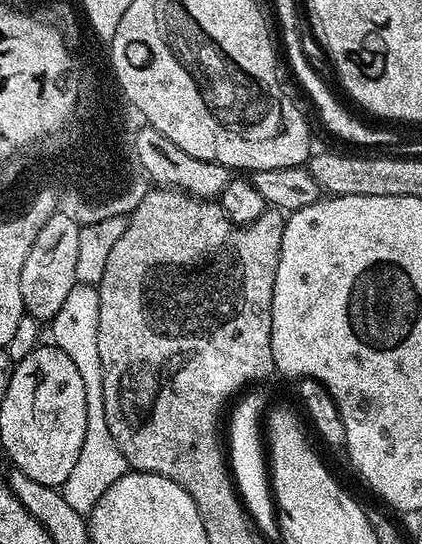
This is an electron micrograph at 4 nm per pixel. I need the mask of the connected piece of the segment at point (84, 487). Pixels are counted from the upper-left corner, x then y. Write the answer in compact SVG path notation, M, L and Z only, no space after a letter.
M77 284L68 291L68 299L64 299L64 307L56 311L56 315L49 322L48 328L52 336L52 344L72 363L76 363L76 371L80 371L80 380L84 382L84 399L88 407L88 427L84 427L84 444L80 447L80 455L68 479L60 487L64 499L68 499L68 507L72 511L89 515L100 497L116 479L120 479L128 471L124 451L112 439L112 431L108 431L108 418L104 415L104 371L100 363L100 299L98 290L93 284Z

